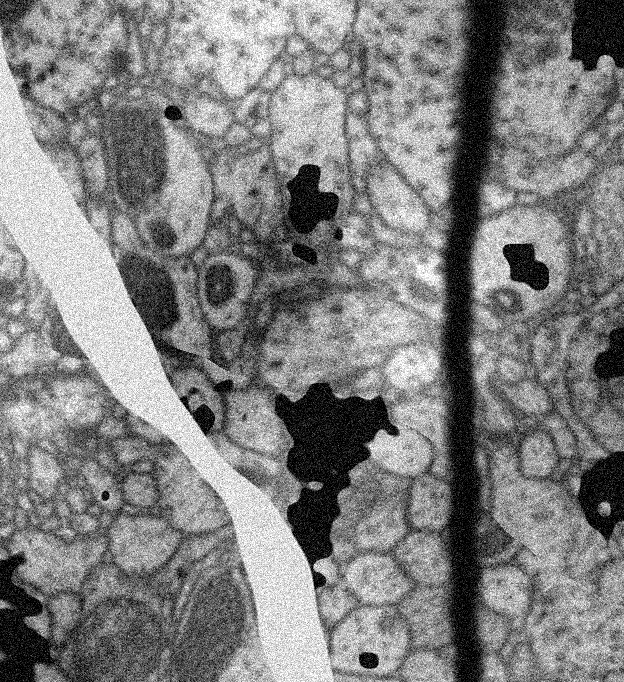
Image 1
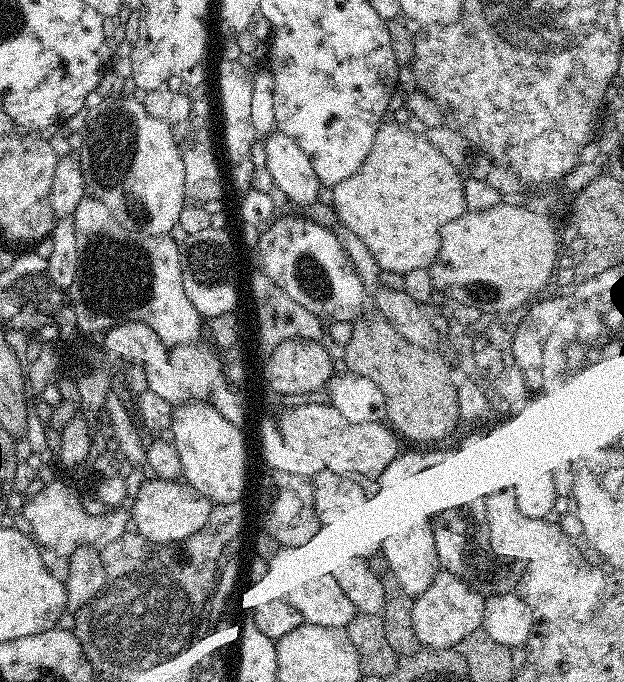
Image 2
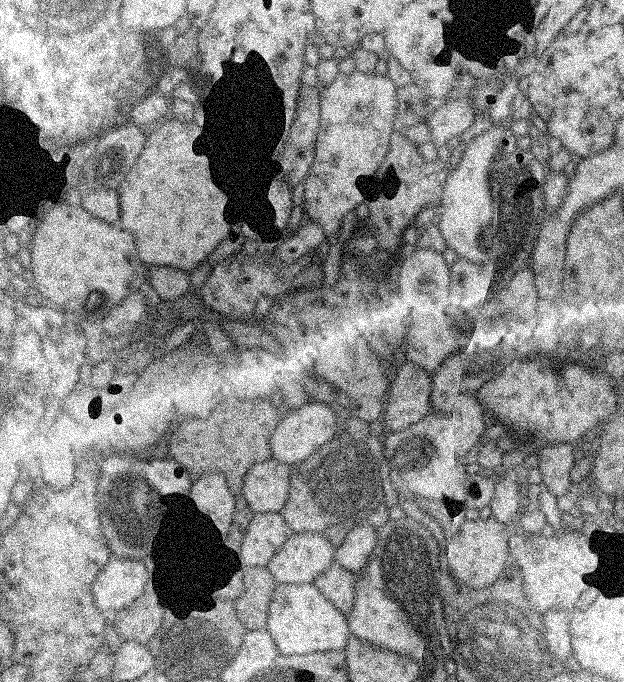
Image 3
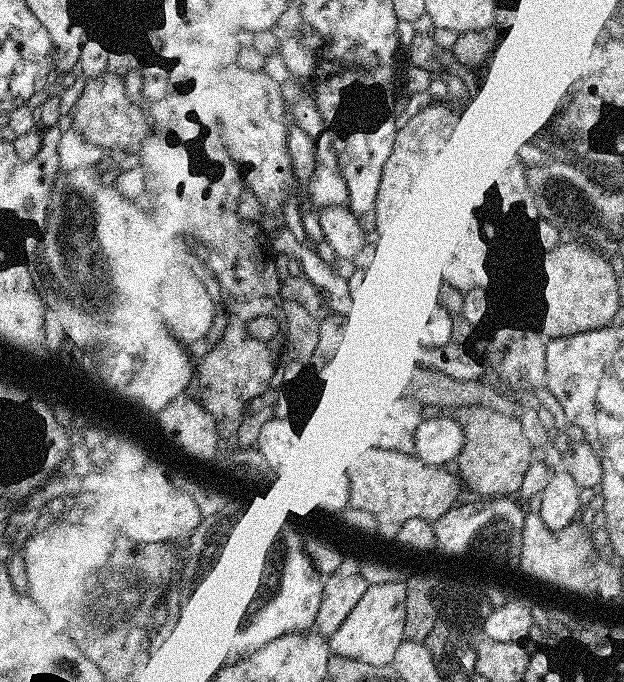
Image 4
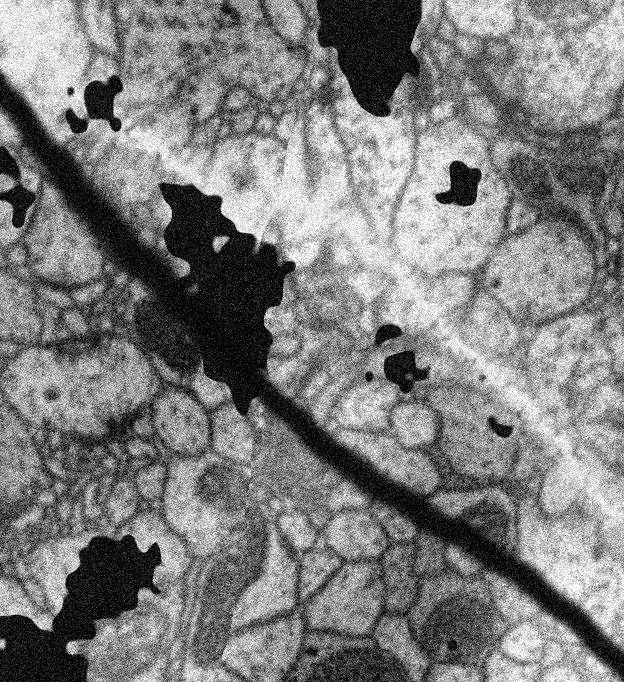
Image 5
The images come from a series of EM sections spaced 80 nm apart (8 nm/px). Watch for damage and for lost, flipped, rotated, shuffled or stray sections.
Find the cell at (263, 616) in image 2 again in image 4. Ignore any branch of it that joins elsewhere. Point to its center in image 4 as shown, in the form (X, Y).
(340, 595)

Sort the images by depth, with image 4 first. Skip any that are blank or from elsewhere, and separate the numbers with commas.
4, 5, 3, 1, 2

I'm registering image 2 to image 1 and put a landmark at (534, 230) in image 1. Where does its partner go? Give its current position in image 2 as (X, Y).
(528, 228)

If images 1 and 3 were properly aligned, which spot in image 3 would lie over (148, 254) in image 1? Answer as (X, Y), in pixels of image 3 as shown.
(494, 296)

